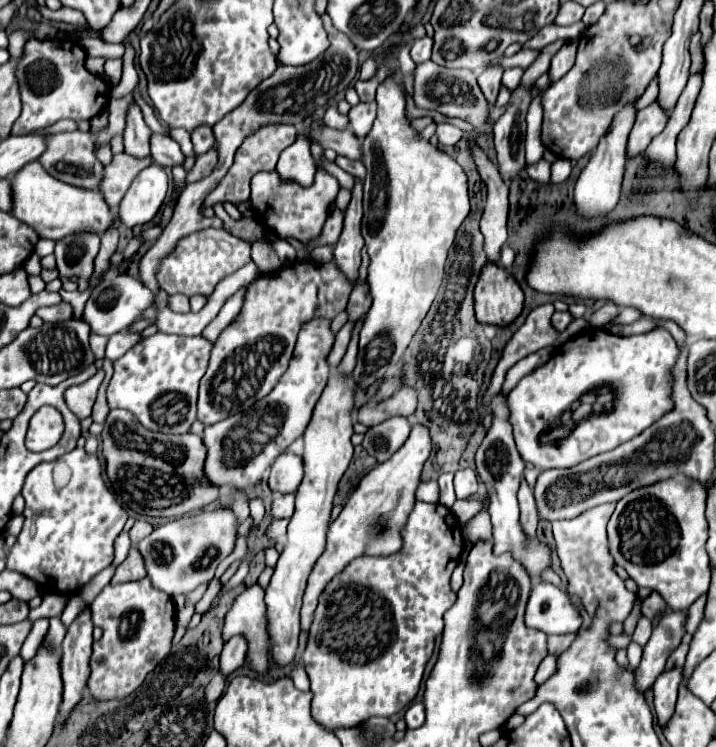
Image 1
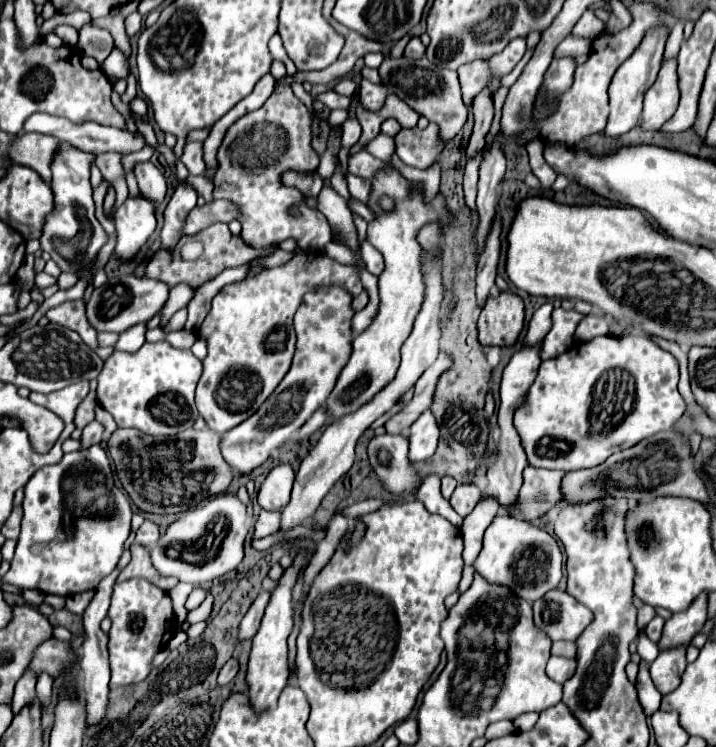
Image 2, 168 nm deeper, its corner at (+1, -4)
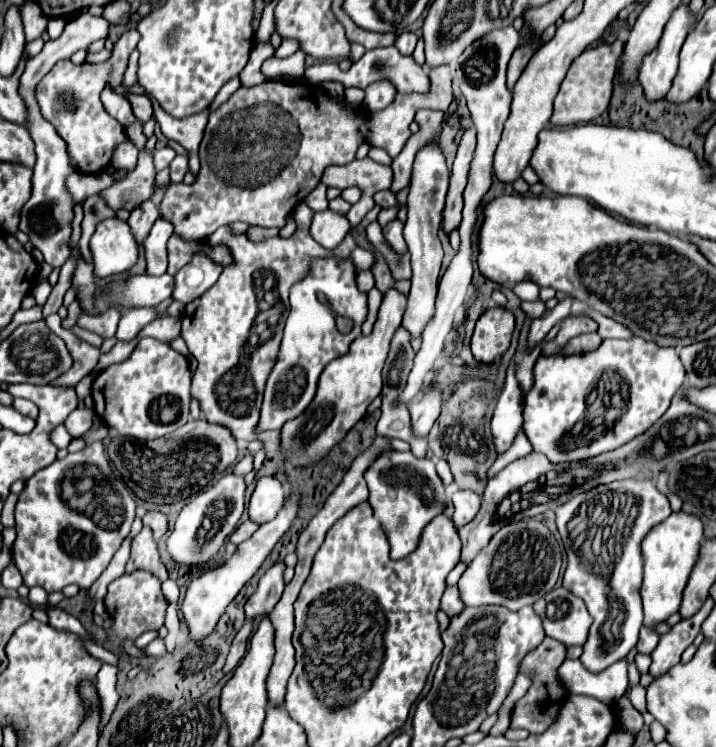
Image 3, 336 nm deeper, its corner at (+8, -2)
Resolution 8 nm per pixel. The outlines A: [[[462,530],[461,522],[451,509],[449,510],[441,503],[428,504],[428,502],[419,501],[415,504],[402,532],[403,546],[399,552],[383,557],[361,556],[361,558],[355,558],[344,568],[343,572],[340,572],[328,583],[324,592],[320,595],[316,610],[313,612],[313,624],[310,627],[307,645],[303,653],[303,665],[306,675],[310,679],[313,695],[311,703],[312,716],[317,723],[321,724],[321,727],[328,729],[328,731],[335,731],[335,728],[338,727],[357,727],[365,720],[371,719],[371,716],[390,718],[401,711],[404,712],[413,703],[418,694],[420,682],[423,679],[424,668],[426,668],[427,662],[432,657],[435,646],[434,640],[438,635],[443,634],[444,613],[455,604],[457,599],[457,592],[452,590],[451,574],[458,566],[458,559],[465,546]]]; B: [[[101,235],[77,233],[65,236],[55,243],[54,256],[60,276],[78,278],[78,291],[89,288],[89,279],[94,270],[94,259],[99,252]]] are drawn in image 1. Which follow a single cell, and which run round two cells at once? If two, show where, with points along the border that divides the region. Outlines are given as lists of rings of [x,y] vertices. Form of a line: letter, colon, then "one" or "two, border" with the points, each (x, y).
A: one
B: one

